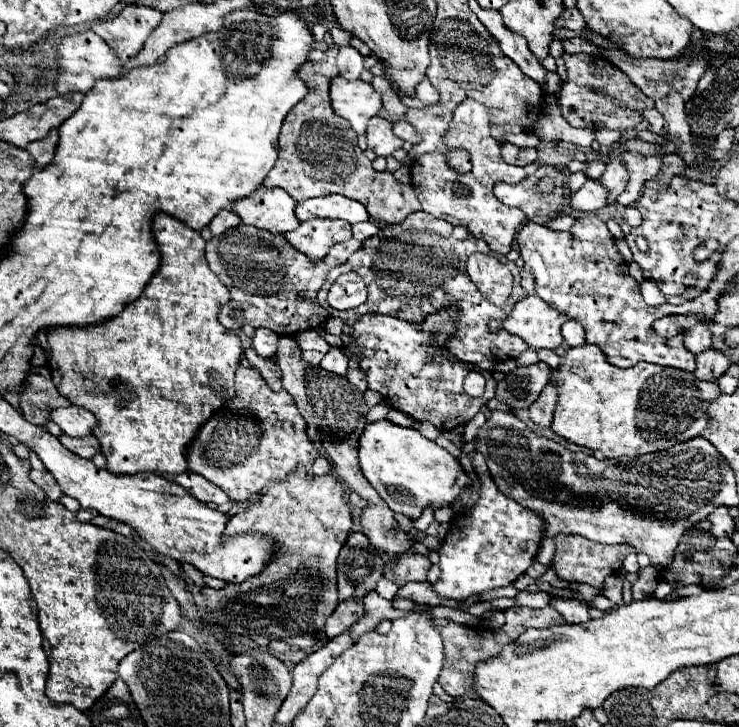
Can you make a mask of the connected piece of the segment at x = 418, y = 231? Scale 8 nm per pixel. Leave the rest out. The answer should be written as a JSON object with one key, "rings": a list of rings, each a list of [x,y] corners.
{"rings":[[[423,211],[409,215],[399,225],[385,225],[377,235],[369,237],[363,247],[355,251],[347,261],[347,271],[359,273],[367,283],[369,297],[361,307],[343,311],[339,319],[351,327],[351,323],[355,325],[359,317],[371,311],[411,323],[423,323],[427,315],[453,307],[461,313],[457,319],[457,333],[447,341],[447,349],[453,355],[469,363],[497,363],[515,359],[527,349],[527,345],[507,331],[489,331],[487,327],[491,319],[503,321],[507,317],[507,305],[499,307],[483,299],[465,271],[465,263],[475,251],[489,251],[489,247],[481,239],[475,239],[463,231],[463,227],[451,227],[449,223],[443,223],[441,219],[435,219]]]}

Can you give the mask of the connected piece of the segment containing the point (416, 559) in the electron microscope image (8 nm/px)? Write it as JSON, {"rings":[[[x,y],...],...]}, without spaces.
{"rings":[[[419,553],[415,555],[403,555],[395,567],[385,567],[385,577],[399,587],[403,587],[409,581],[425,581],[427,571],[431,567],[431,561]]]}

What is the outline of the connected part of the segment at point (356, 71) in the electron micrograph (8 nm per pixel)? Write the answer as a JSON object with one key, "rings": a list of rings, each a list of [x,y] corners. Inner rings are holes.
{"rings":[[[349,45],[341,47],[339,55],[337,55],[337,67],[339,67],[341,77],[355,81],[355,79],[359,79],[361,71],[363,71],[363,57],[357,49],[353,49]]]}

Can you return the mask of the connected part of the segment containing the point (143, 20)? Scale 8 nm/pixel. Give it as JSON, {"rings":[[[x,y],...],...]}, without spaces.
{"rings":[[[127,5],[117,17],[95,23],[91,29],[117,53],[123,63],[129,63],[143,49],[145,39],[161,23],[163,13],[147,5]]]}

